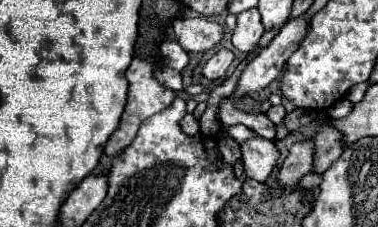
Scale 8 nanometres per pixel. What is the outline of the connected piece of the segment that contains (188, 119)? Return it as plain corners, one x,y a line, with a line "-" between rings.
188,113
182,119
182,131
188,135
198,135
200,133
200,119
196,119
192,113

